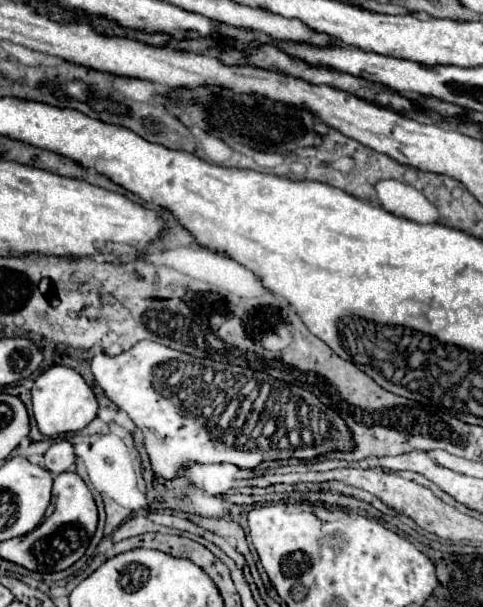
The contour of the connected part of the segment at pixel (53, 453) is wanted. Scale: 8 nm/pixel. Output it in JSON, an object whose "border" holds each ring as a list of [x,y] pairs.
{"border":[[[67,440],[51,444],[51,448],[45,452],[45,466],[53,474],[61,474],[67,470],[73,470],[75,466],[75,450],[73,444]]]}

